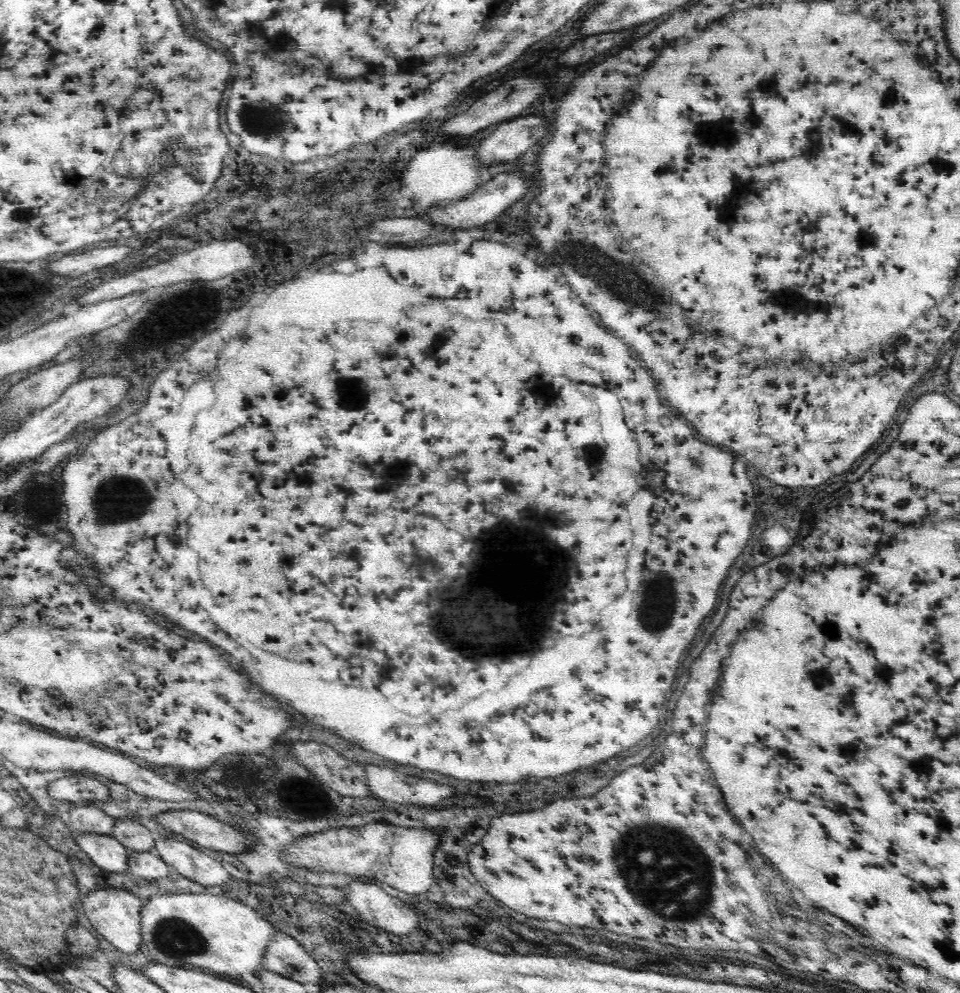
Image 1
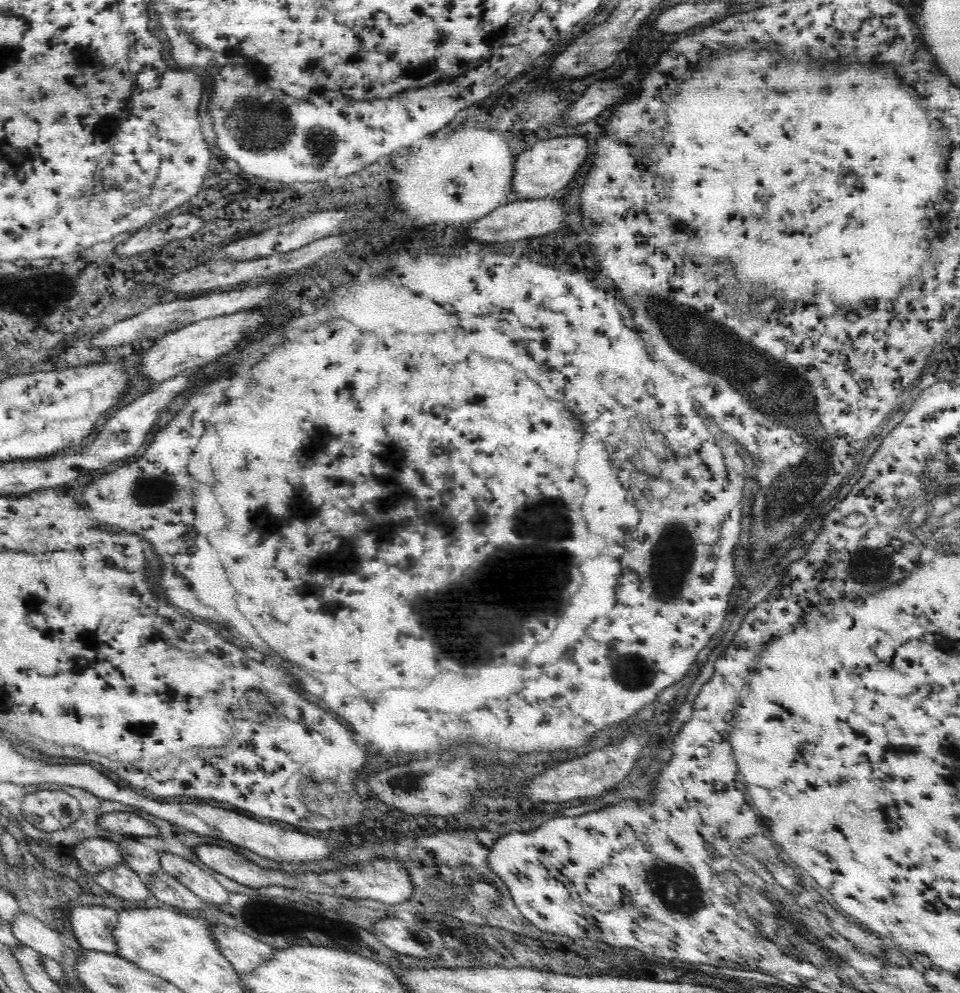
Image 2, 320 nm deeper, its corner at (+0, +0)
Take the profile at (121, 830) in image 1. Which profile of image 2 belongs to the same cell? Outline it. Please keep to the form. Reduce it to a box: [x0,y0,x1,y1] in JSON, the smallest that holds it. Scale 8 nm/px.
[119,836,162,878]

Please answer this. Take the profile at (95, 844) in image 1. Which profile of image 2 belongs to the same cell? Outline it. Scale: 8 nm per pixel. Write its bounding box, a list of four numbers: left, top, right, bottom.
[95,864,152,903]

